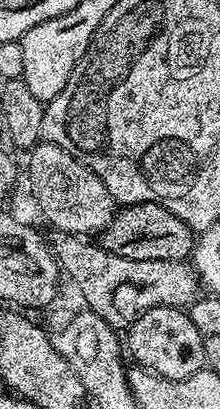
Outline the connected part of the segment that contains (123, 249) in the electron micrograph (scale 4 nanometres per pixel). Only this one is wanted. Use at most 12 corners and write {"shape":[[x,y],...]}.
{"shape":[[155,202],[123,206],[101,245],[129,260],[192,257],[196,235]]}

